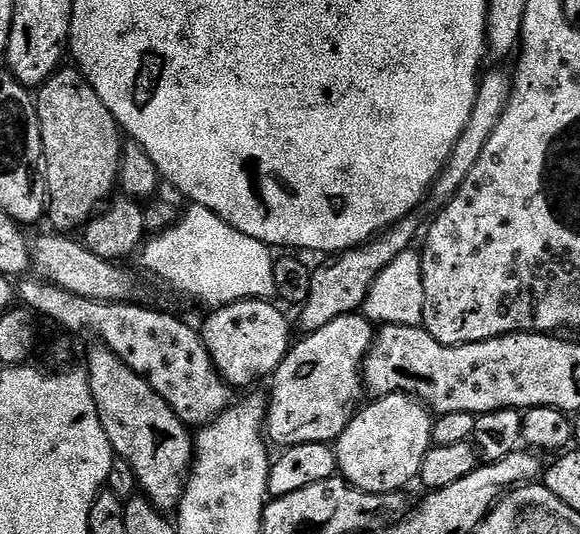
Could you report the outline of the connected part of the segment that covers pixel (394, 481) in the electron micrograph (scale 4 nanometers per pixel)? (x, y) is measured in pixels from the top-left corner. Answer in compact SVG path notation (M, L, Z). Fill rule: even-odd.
M382 394L372 399L373 403L362 405L347 424L347 428L337 437L337 469L340 477L355 488L372 494L395 494L404 491L404 486L416 483L421 477L423 456L427 456L433 445L434 415L425 403L418 402L410 394Z

